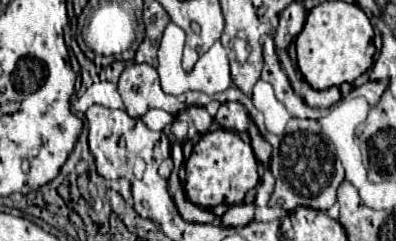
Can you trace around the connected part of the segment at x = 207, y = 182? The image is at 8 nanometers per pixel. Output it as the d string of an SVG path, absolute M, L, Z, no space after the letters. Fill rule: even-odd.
M225 129L201 135L201 139L193 145L191 157L185 163L185 171L187 197L205 209L213 209L215 205L241 203L245 199L245 193L259 183L257 159L251 145L245 143L237 133Z

